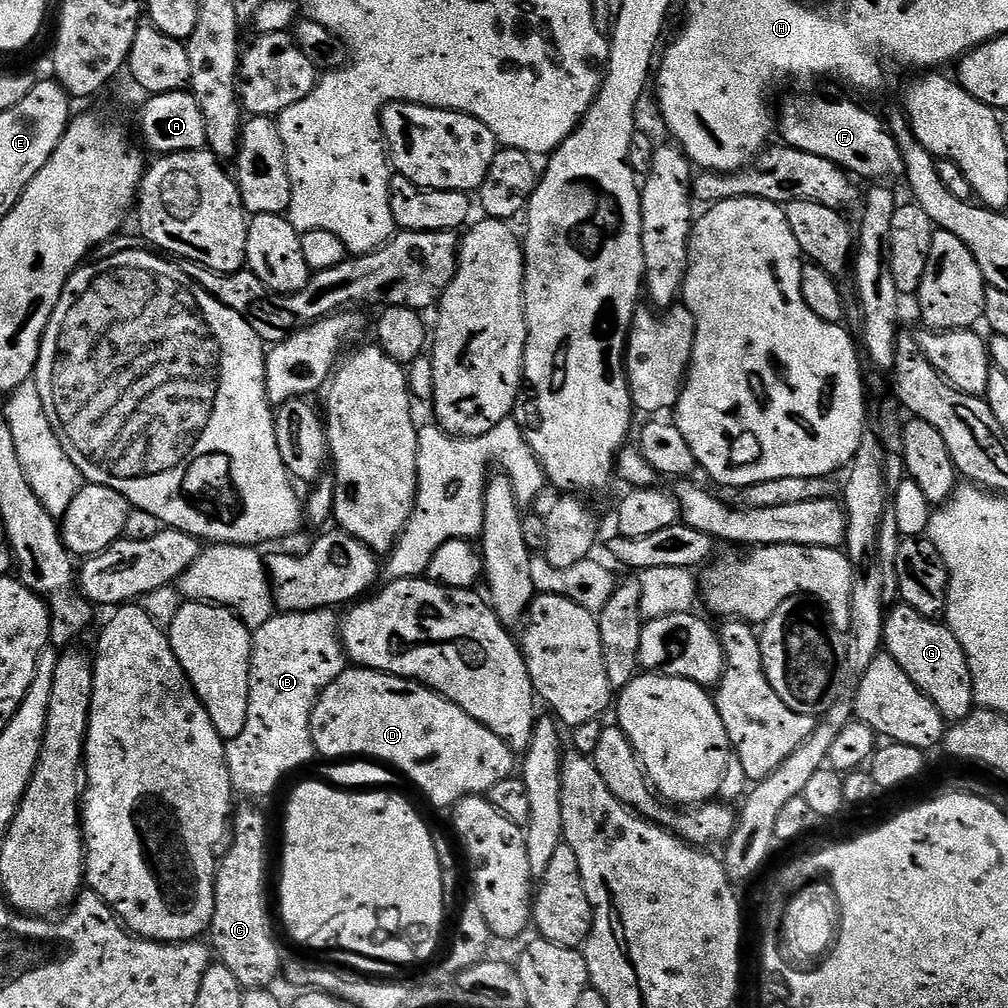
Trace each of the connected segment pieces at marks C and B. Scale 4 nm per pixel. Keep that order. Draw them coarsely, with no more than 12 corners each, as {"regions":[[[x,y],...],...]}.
{"regions":[[[237,807],[219,857],[210,948],[241,988],[271,989],[268,824]],[[331,608],[252,632],[232,787],[268,796],[317,759],[312,711],[343,674]]]}

